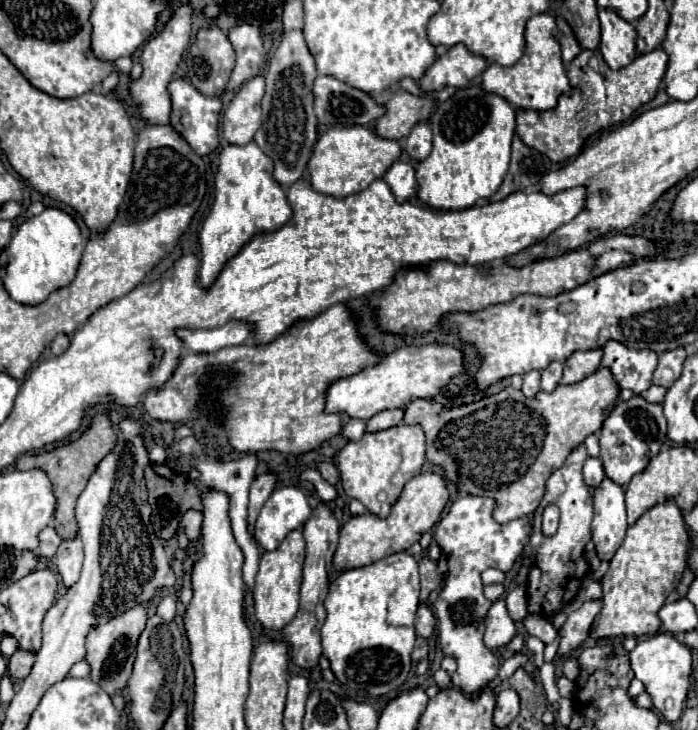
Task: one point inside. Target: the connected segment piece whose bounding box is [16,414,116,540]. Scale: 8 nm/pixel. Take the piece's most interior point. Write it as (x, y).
(68, 467)

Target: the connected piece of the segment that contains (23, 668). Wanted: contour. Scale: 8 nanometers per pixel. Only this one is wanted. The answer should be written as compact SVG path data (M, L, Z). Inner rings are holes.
M16 650L8 662L8 672L12 678L16 680L24 680L30 670L32 670L32 664L36 660L36 654L34 652L28 652L28 650Z

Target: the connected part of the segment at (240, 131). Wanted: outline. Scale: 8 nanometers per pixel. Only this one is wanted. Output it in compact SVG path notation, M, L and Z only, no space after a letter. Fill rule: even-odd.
M258 74L248 80L222 116L222 134L230 144L248 144L252 142L256 128L260 128L262 102L264 96L264 76Z

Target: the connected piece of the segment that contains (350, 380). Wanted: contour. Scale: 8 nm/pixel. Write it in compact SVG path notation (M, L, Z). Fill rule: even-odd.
M404 346L380 358L380 362L374 366L368 366L352 376L334 380L326 392L324 412L368 420L382 410L406 408L416 398L432 398L440 394L440 390L460 372L464 372L464 358L462 352L454 346Z

